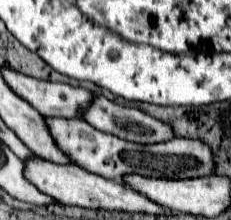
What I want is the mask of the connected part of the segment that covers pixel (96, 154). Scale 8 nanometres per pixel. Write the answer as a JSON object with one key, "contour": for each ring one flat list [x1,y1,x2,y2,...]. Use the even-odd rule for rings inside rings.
{"contour":[[44,117,48,121,48,129,52,129,52,137,56,137,56,145,72,157,72,161,86,171,102,175,106,179,120,179,126,173,138,173,146,177,166,177,166,179,192,179,204,177,214,171,212,153,208,145,192,139,170,139,156,145,140,145,132,141,118,139,114,135,102,133,90,127,84,121,68,121,60,117]]}

